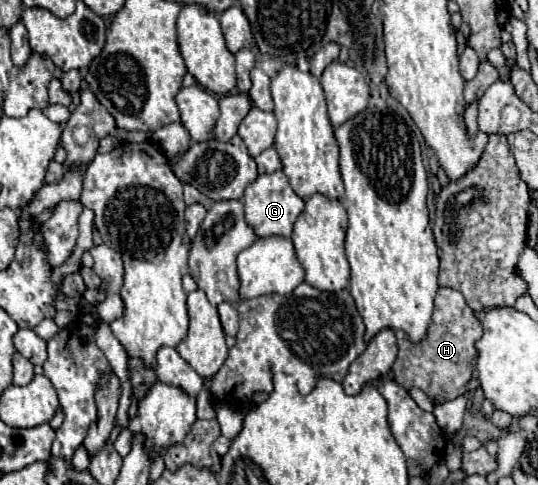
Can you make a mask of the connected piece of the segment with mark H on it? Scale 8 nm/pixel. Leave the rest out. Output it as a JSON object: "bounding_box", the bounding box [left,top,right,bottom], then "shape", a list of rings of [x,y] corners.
{"bounding_box":[392,288,482,404],"shape":[[[440,288],[436,294],[434,316],[426,340],[422,340],[420,344],[412,344],[402,330],[396,332],[398,358],[392,364],[394,380],[406,390],[420,388],[430,396],[434,404],[454,400],[466,394],[466,382],[472,376],[472,360],[478,354],[474,344],[480,338],[482,338],[482,324],[478,322],[474,312],[466,306],[462,294],[450,288]]]}

